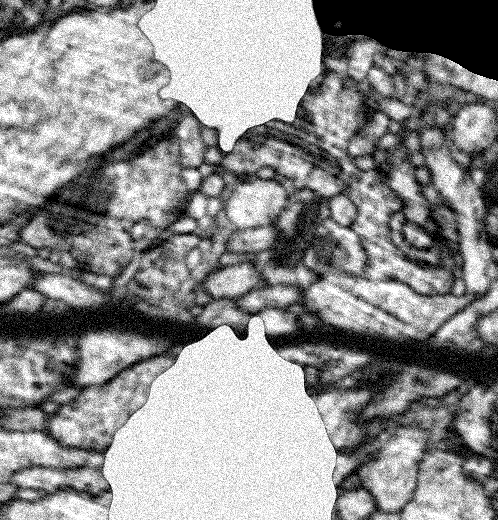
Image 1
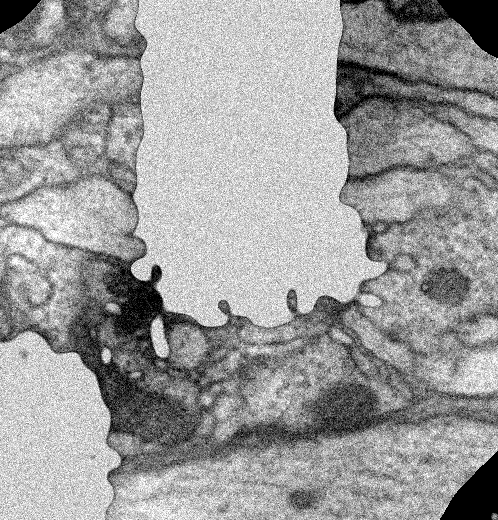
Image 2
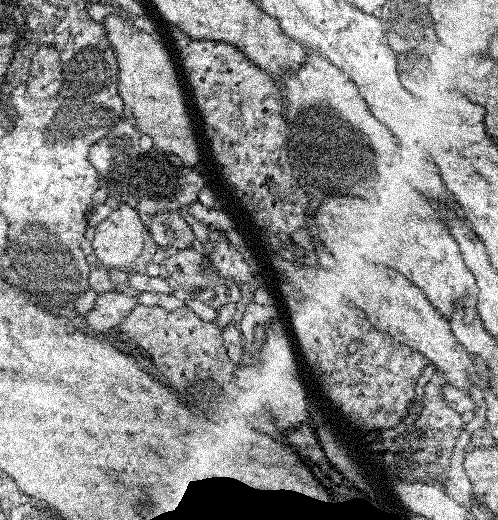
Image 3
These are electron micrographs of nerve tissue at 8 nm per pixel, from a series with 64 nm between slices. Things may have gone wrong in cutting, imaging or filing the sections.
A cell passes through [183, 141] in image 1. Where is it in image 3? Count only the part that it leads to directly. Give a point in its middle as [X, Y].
[113, 308]

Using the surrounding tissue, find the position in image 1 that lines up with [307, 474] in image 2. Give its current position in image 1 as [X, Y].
[90, 123]

